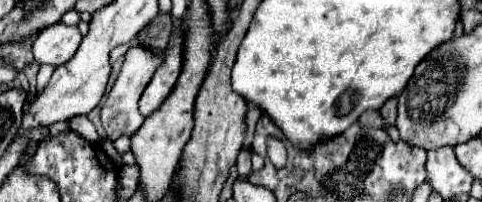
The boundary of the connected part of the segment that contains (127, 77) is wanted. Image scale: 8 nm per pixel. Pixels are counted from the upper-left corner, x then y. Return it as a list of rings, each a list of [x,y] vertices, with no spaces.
[[[136,45],[130,47],[130,51],[126,53],[124,57],[124,65],[122,65],[122,71],[102,107],[102,127],[104,127],[104,133],[106,133],[106,139],[104,141],[110,141],[114,143],[118,137],[122,135],[128,135],[132,137],[140,125],[144,123],[144,117],[138,113],[138,101],[140,101],[140,95],[142,91],[146,89],[146,85],[150,83],[156,67],[162,63],[162,53],[158,53],[158,57],[150,57],[150,53],[146,53],[146,49],[138,49]]]

